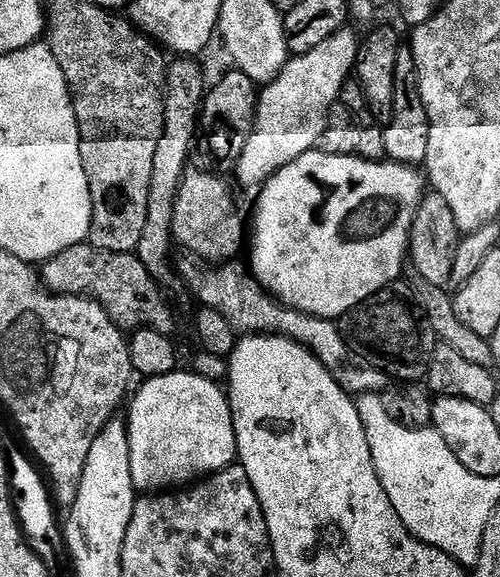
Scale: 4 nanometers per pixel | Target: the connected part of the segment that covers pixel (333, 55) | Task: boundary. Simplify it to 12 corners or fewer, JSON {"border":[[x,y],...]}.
{"border":[[346,29],[260,88],[237,179],[260,189],[320,144],[357,66]]}

